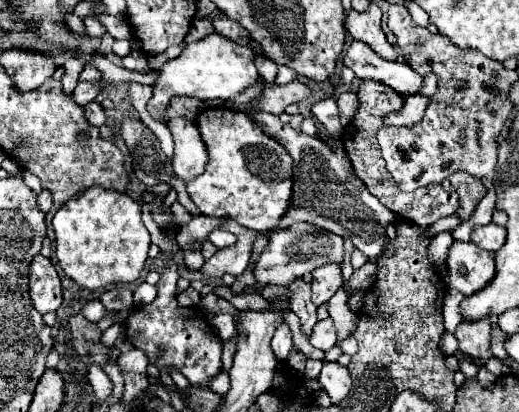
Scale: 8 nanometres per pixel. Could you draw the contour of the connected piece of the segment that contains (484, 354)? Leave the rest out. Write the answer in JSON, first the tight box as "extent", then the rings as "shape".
{"extent":[456,319,492,365],"shape":[[[482,319],[476,323],[466,323],[462,321],[456,329],[456,339],[458,339],[458,351],[468,355],[474,363],[484,365],[488,359],[492,359],[490,351],[490,319]]]}

